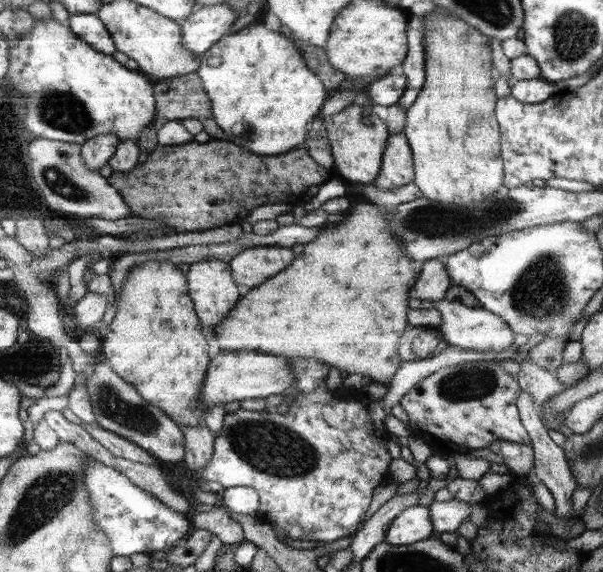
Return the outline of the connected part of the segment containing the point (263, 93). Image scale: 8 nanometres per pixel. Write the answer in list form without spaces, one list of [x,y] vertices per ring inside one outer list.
[[[263,21],[253,22],[241,30],[232,34],[226,34],[218,43],[215,43],[211,49],[202,55],[202,61],[196,74],[201,78],[204,88],[207,90],[208,96],[212,101],[213,115],[216,119],[216,124],[219,125],[225,133],[224,138],[237,145],[243,146],[245,149],[251,150],[253,153],[265,154],[268,157],[278,156],[296,147],[303,146],[303,143],[306,143],[305,133],[308,133],[307,123],[309,123],[313,117],[317,117],[319,109],[323,109],[323,105],[329,96],[329,91],[324,85],[324,82],[320,80],[317,73],[310,69],[304,55],[297,49],[295,39],[293,39],[291,34],[281,35],[281,32],[267,29]]]

